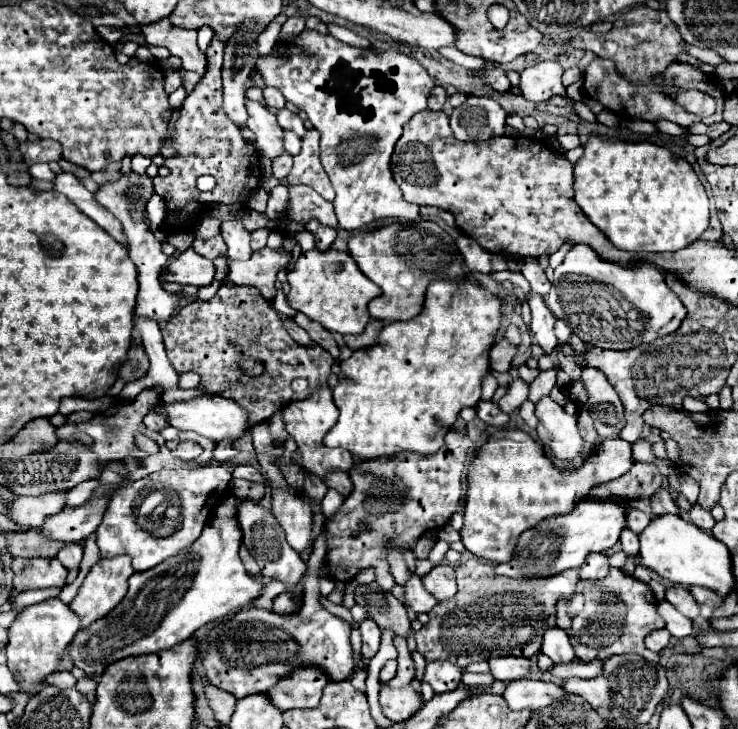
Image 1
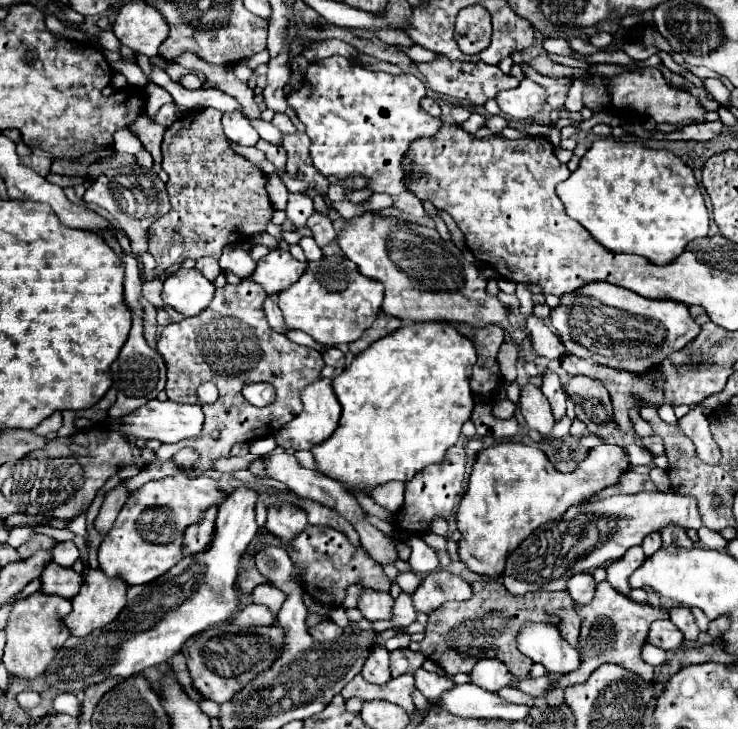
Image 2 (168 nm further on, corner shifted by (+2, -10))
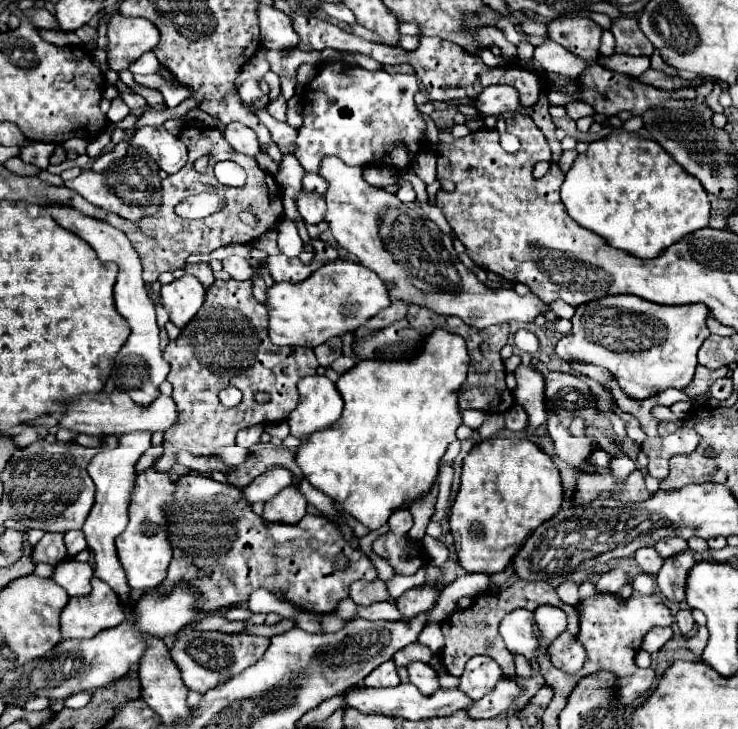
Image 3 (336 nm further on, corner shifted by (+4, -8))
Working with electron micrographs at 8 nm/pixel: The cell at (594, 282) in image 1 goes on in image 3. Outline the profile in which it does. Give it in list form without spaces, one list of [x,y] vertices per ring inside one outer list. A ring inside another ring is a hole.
[[[606,296],[604,300],[596,300],[592,304],[582,304],[580,308],[576,308],[576,314],[572,318],[572,336],[562,338],[554,352],[564,360],[564,362],[578,362],[578,364],[598,364],[608,368],[620,388],[638,398],[644,400],[648,396],[652,396],[654,392],[662,392],[668,388],[676,388],[676,390],[684,390],[696,372],[698,360],[696,354],[702,346],[702,342],[710,336],[710,330],[706,326],[708,320],[708,308],[704,304],[684,304],[684,306],[660,306],[654,302],[648,302],[644,298],[638,296]],[[600,308],[618,308],[622,312],[630,312],[630,318],[594,318],[594,312]]]

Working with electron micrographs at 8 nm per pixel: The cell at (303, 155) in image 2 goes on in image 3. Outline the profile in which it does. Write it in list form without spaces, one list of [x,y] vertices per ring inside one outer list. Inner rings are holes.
[[[266,108],[256,112],[256,116],[270,130],[272,140],[280,146],[282,152],[294,152],[294,140],[296,140],[296,134],[298,134],[294,128],[290,128],[286,122],[278,122],[276,118],[268,116]]]

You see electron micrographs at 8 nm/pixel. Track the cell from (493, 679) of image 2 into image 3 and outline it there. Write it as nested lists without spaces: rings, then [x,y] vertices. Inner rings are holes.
[[[474,656],[472,660],[468,660],[466,670],[460,676],[458,688],[468,698],[480,700],[496,686],[496,680],[500,680],[500,678],[502,678],[500,666],[494,660],[488,660],[488,656]]]

